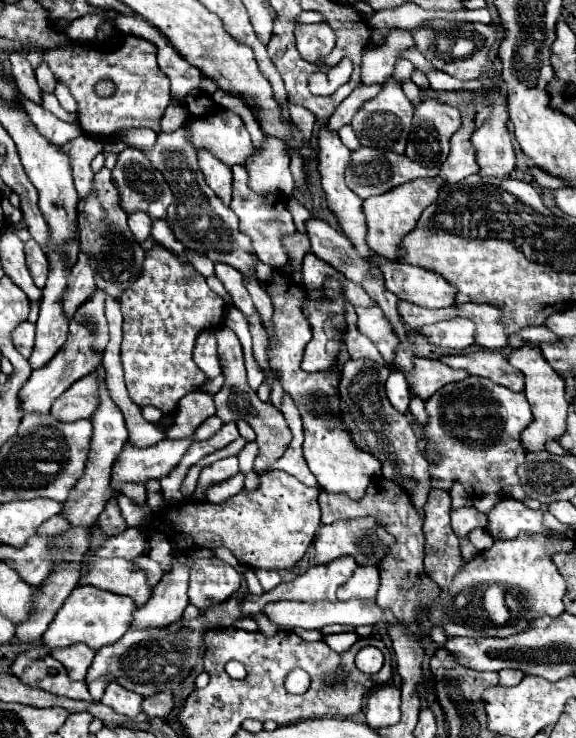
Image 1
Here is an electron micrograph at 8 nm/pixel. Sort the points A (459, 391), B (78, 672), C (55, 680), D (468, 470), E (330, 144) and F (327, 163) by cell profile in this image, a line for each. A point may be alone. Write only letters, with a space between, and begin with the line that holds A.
A D
B
C
E F

